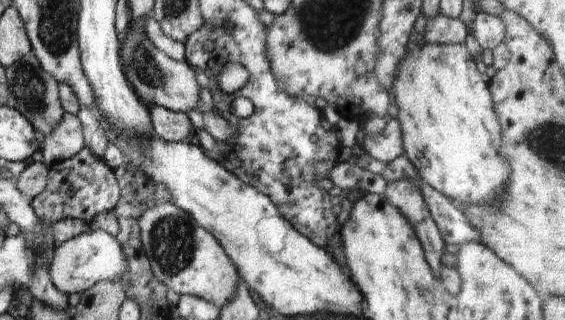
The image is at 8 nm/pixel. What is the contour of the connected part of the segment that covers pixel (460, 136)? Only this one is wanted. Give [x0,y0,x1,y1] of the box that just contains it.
[394,43,509,204]

